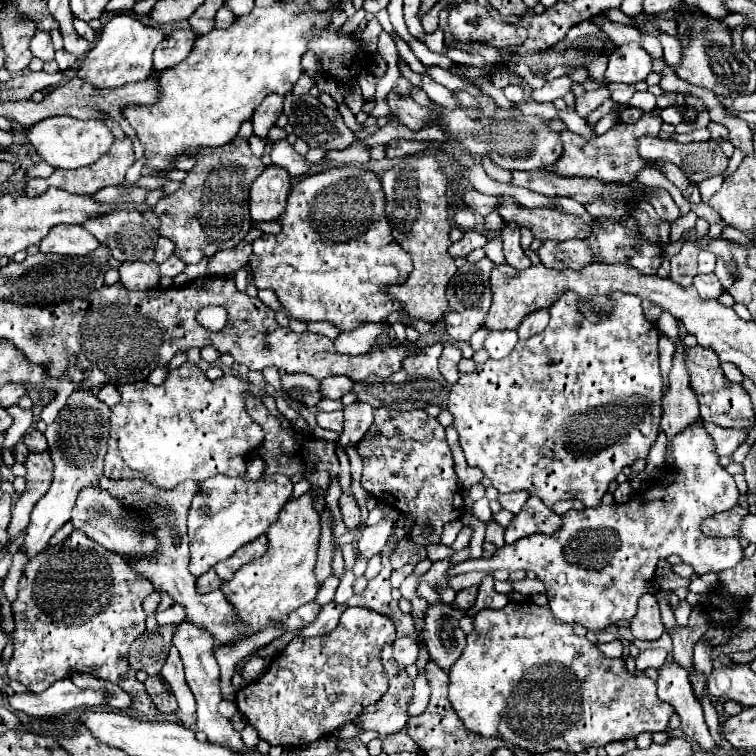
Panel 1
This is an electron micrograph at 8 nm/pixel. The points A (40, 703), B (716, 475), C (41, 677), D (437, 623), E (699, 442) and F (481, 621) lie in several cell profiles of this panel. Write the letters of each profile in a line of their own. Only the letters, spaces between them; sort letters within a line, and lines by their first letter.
A
B E
C
D
F

